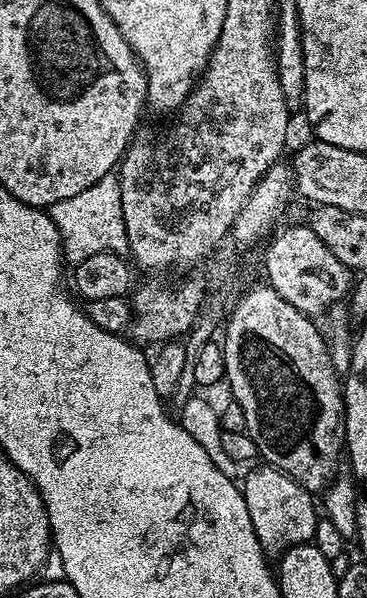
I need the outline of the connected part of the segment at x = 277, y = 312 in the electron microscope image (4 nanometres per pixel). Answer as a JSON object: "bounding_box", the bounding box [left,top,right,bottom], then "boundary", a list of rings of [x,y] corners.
{"bounding_box":[223,285,347,493],"boundary":[[[262,285],[262,287],[251,288],[234,305],[233,311],[231,307],[223,330],[225,330],[225,339],[223,338],[223,346],[225,349],[225,379],[227,380],[227,384],[229,383],[229,395],[243,409],[246,418],[246,432],[255,441],[258,456],[268,466],[278,467],[284,475],[291,476],[303,490],[310,493],[324,492],[325,488],[339,474],[339,468],[337,466],[340,465],[341,459],[343,463],[343,452],[346,450],[347,444],[345,441],[345,396],[343,394],[343,383],[336,369],[331,365],[331,357],[329,356],[325,339],[321,336],[320,326],[310,316],[304,315],[299,309],[295,309],[295,306],[291,305],[290,302],[279,297],[279,293],[271,286]]]}

